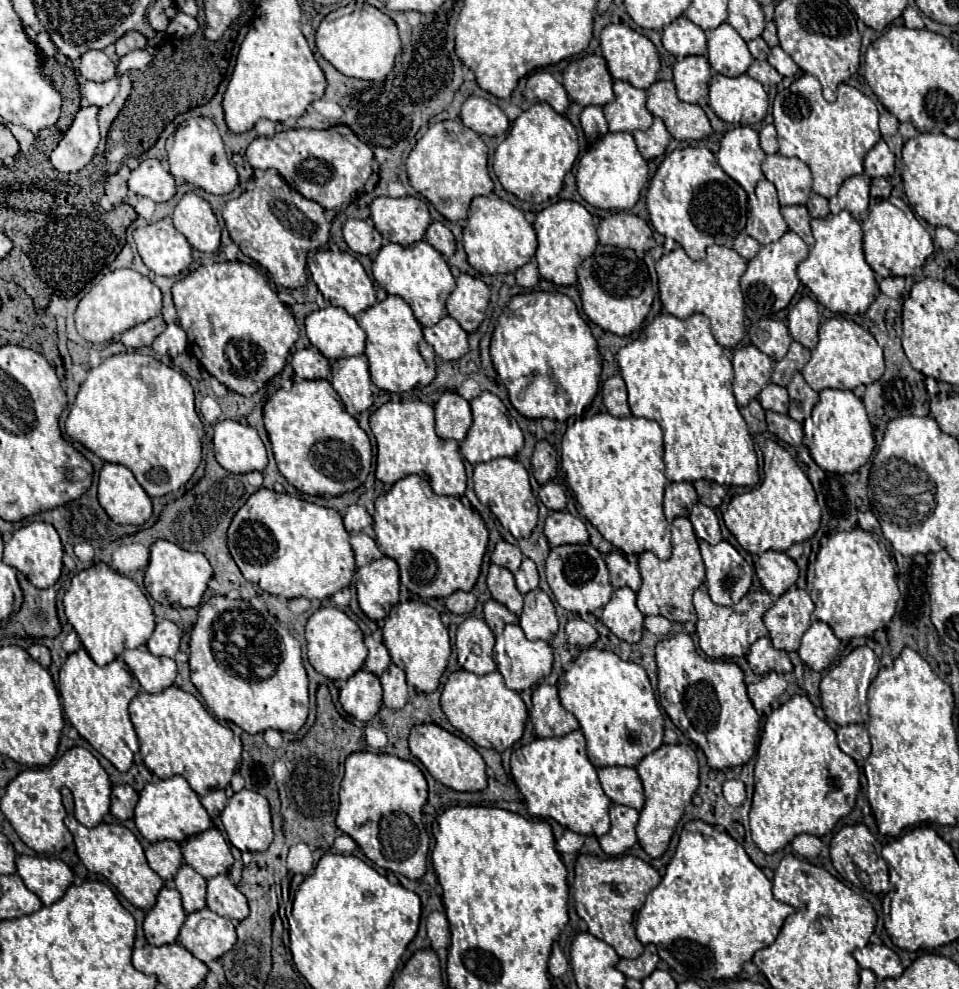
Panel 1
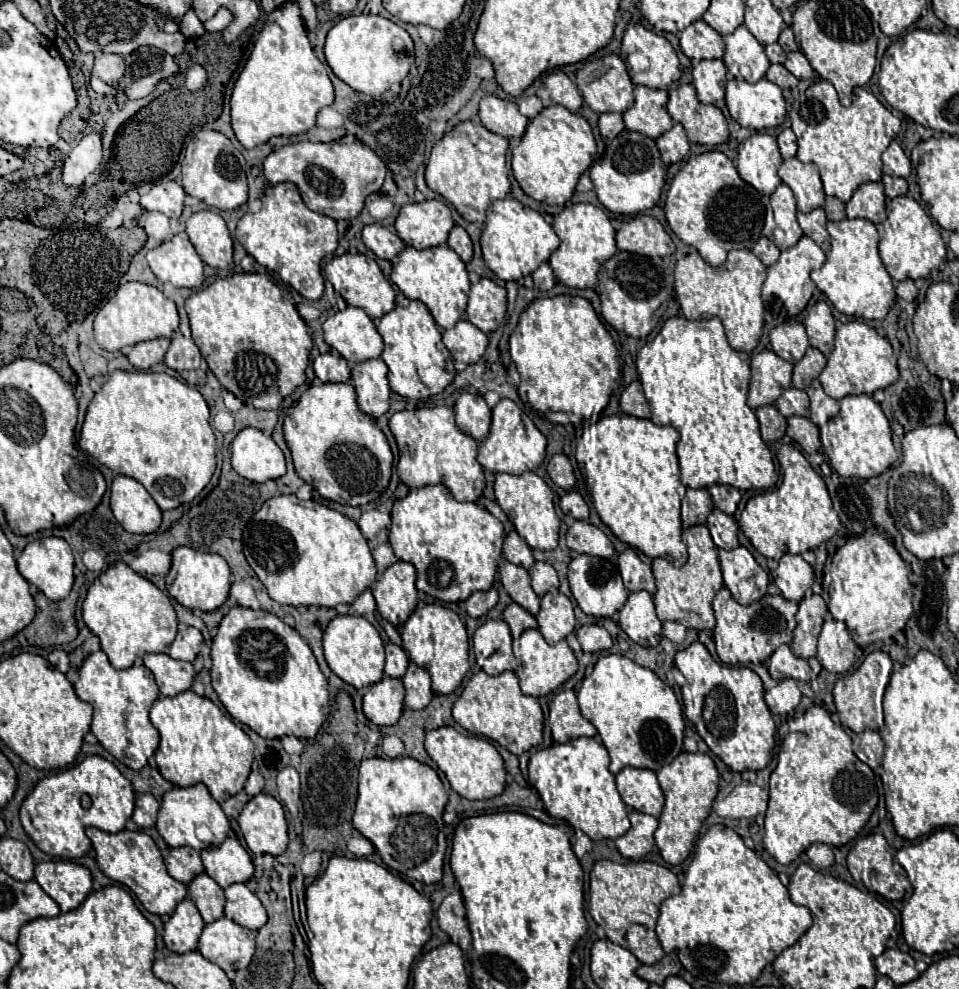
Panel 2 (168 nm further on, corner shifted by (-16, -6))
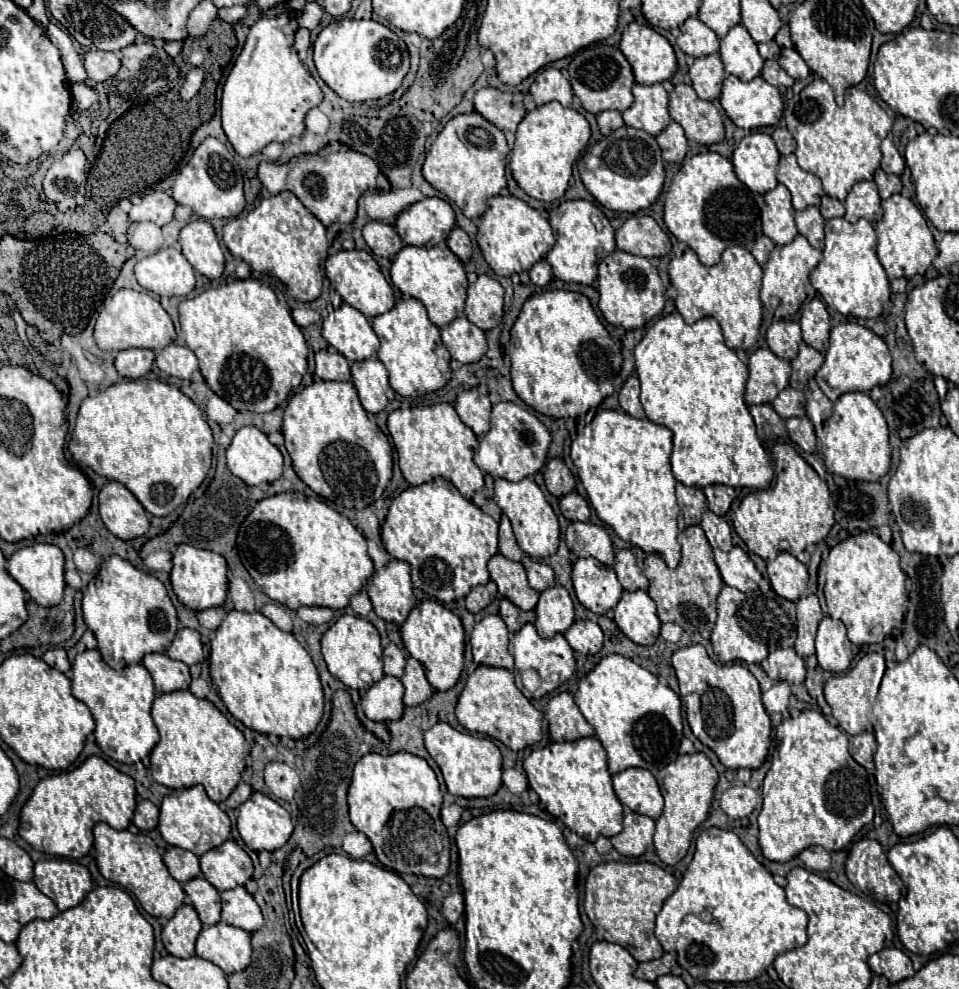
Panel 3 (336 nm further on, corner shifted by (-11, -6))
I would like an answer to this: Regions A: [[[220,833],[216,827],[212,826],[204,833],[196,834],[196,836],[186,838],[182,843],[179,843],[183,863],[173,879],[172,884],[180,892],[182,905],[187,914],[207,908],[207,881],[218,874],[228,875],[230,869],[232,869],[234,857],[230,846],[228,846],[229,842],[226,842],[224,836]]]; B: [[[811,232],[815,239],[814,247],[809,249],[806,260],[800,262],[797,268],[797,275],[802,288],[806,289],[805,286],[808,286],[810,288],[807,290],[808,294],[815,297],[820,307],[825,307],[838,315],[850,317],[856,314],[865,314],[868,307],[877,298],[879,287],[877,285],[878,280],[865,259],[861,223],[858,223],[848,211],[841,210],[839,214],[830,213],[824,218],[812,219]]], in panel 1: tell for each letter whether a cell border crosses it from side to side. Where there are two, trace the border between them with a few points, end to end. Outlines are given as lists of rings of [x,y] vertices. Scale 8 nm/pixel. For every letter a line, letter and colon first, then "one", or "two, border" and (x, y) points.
A: two, border (183, 863), (187, 863), (207, 880)
B: one

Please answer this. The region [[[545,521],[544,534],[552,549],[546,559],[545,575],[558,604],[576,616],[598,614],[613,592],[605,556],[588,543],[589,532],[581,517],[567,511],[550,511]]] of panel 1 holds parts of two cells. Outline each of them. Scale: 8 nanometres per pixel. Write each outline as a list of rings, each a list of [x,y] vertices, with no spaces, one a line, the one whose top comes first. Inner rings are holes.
[[[550,511],[545,521],[544,534],[551,547],[589,542],[589,532],[581,517],[567,511]]]
[[[590,543],[566,544],[551,549],[546,559],[545,575],[558,604],[576,616],[598,614],[613,592],[605,556]]]

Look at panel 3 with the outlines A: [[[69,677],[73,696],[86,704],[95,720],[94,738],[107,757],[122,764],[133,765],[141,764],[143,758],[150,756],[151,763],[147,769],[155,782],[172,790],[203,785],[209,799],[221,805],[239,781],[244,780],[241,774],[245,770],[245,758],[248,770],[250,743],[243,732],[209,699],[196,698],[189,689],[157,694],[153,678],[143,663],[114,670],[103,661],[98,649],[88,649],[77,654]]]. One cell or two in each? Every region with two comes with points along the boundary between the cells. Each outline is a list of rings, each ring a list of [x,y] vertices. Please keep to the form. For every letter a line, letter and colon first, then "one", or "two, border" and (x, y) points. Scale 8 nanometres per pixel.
A: two, border (157, 694), (151, 704), (150, 716), (159, 734), (159, 739), (152, 748), (150, 755)

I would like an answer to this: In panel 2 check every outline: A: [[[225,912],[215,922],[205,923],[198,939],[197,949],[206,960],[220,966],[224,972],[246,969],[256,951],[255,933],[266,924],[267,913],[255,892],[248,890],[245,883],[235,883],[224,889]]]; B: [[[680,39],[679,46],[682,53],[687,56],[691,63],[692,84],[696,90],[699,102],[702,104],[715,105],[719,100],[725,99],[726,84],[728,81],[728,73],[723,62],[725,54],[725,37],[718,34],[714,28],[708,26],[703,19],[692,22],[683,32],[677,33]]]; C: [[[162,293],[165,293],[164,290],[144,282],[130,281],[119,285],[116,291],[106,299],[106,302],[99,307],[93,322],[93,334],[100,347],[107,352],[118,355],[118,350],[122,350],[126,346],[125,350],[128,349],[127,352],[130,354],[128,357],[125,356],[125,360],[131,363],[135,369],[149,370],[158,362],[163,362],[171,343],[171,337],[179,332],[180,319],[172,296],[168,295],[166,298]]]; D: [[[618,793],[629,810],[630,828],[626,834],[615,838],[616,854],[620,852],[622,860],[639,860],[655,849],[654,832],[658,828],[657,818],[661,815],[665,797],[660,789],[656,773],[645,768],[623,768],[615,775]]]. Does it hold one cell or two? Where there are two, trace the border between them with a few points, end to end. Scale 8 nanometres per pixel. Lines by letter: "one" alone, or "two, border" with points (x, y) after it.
A: two, border (224, 915), (248, 927), (253, 932)
B: two, border (722, 59), (704, 58), (694, 64)
C: two, border (170, 338), (164, 336), (155, 337), (140, 341), (127, 348)
D: two, border (630, 809), (643, 811), (656, 819)

